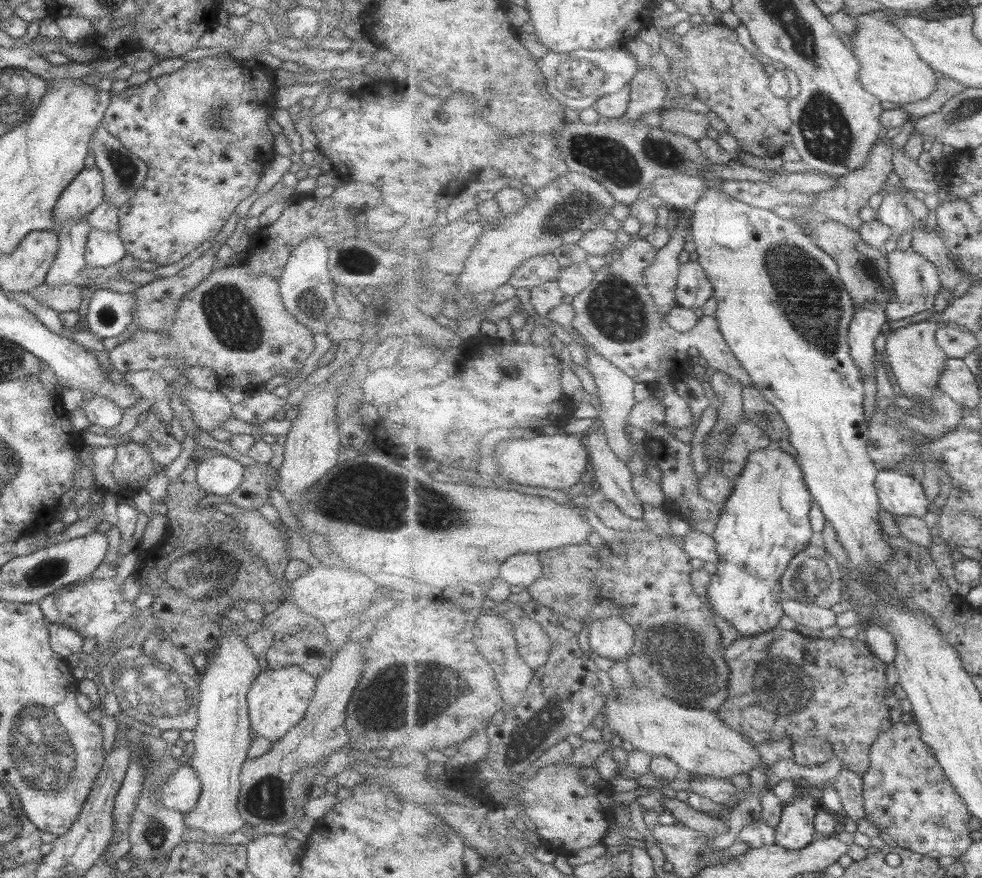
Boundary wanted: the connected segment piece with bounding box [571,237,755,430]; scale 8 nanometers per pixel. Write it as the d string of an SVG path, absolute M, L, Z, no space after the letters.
M632 237L621 248L610 263L605 263L602 267L595 270L595 280L583 292L573 297L572 305L576 310L576 317L571 326L576 329L587 343L598 350L607 360L610 360L615 366L618 366L623 372L631 375L636 382L658 382L660 386L659 393L664 394L664 403L668 421L665 422L674 430L691 428L693 426L693 411L686 400L681 398L676 390L676 382L687 374L687 368L693 364L693 358L689 356L689 348L695 347L705 361L714 368L714 372L726 372L729 376L736 378L743 384L743 387L753 387L754 380L751 375L743 368L741 361L730 349L724 334L719 328L719 321L714 316L703 315L693 330L689 332L679 332L675 330L658 312L655 299L648 289L644 274L647 268L651 268L656 262L658 250L653 247L651 242L646 239Z

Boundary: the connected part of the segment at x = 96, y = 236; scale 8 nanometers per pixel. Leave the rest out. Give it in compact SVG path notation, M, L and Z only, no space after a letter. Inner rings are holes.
M94 228L88 232L84 250L85 265L90 267L111 266L126 256L117 232L109 233Z

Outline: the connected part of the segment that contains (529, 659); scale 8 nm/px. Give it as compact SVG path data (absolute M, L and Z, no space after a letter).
M507 601L489 610L489 613L493 612L514 624L518 649L525 662L535 671L545 665L550 657L552 642L543 625L527 616L519 605Z

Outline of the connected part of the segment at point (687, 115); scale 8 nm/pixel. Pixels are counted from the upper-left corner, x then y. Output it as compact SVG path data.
M673 107L662 114L662 121L659 127L664 131L686 135L698 141L706 137L707 129L711 127L711 124L709 124L709 118L705 114Z

